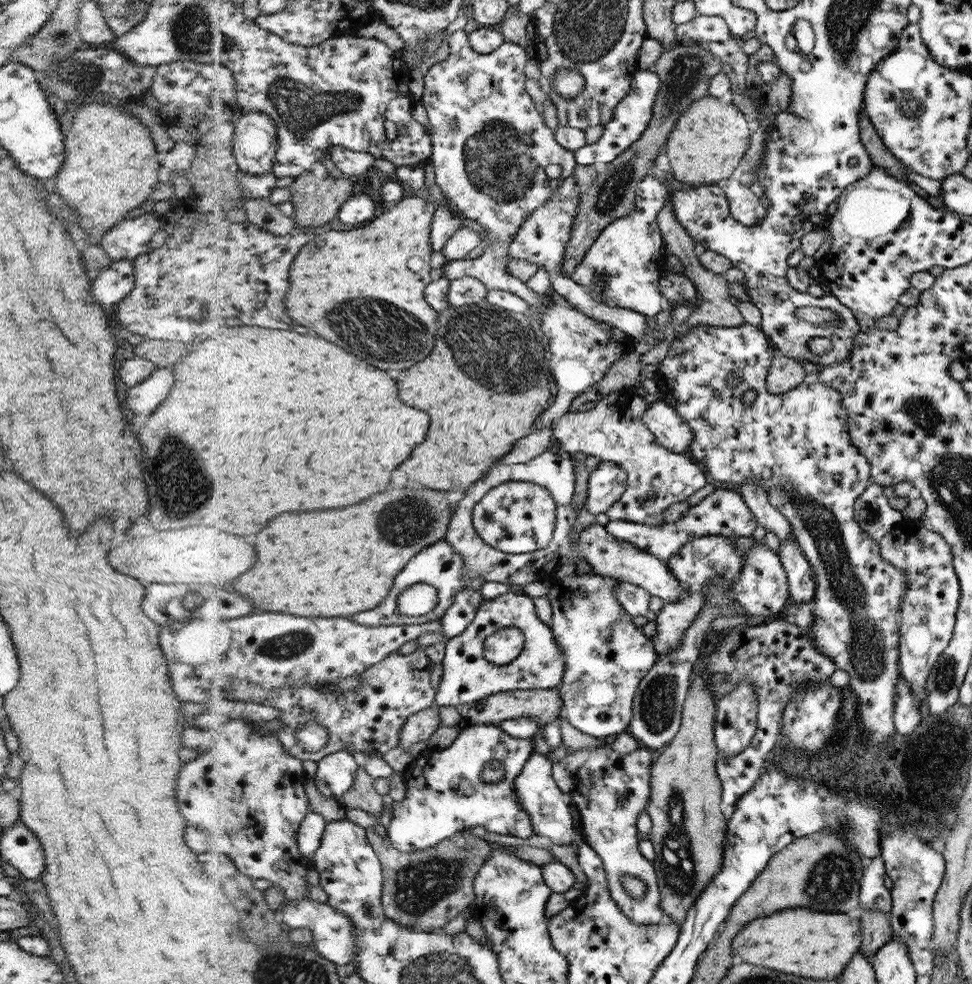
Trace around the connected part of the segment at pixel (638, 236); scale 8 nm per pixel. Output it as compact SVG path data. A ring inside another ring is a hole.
M652 174L646 175L637 184L635 210L614 220L600 232L586 251L572 278L580 286L591 288L597 276L603 274L603 298L612 307L626 308L645 317L655 317L665 310L668 301L659 289L659 278L665 268L665 258L664 254L662 255L665 242L657 224L657 214L669 196L670 192L664 182Z

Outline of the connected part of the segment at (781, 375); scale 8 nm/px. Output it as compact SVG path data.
M770 338L768 339L770 347L773 348L771 370L769 370L767 375L768 390L782 396L785 392L805 384L809 381L809 376L797 359L779 354L779 351L775 348L775 344L773 344Z

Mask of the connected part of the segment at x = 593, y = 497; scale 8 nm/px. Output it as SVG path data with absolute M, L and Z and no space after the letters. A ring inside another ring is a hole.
M602 461L589 474L587 501L591 516L605 513L626 491L627 474L622 466Z

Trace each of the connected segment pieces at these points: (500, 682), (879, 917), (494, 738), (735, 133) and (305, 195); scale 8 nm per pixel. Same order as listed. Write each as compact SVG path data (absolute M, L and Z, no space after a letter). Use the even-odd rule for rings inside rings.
M513 591L482 602L467 630L447 640L442 664L444 674L436 703L442 707L478 703L478 700L485 700L488 696L512 690L558 687L567 666L566 656L559 649L550 624L538 618L533 598ZM510 627L519 628L525 636L523 649L517 659L506 665L494 665L486 661L482 657L484 640L499 628Z
M870 910L859 911L856 918L860 920L863 930L863 947L860 951L866 955L868 960L871 960L876 951L894 938L891 919L888 919L884 912L870 912Z
M463 723L460 725L459 736L455 742L444 749L430 750L424 756L417 757L414 766L409 771L408 796L394 802L394 819L388 829L388 835L394 846L404 852L421 851L452 838L465 828L487 830L490 833L510 834L518 838L530 838L535 834L531 824L531 816L519 803L518 792L515 791L515 778L522 772L526 762L531 758L532 738L521 739L510 736L500 728L500 724L472 725ZM498 760L504 766L504 776L496 783L486 783L482 779L482 770Z
M708 94L691 106L680 116L676 128L670 132L670 142L666 142L671 172L686 187L715 185L738 168L757 127L728 96L716 98Z
M306 172L302 176L295 178L290 186L293 190L293 199L291 200L297 206L297 214L294 221L297 230L309 230L324 226L339 218L342 207L354 197L354 182L348 179L348 176L336 177L329 175L320 178L312 172Z

